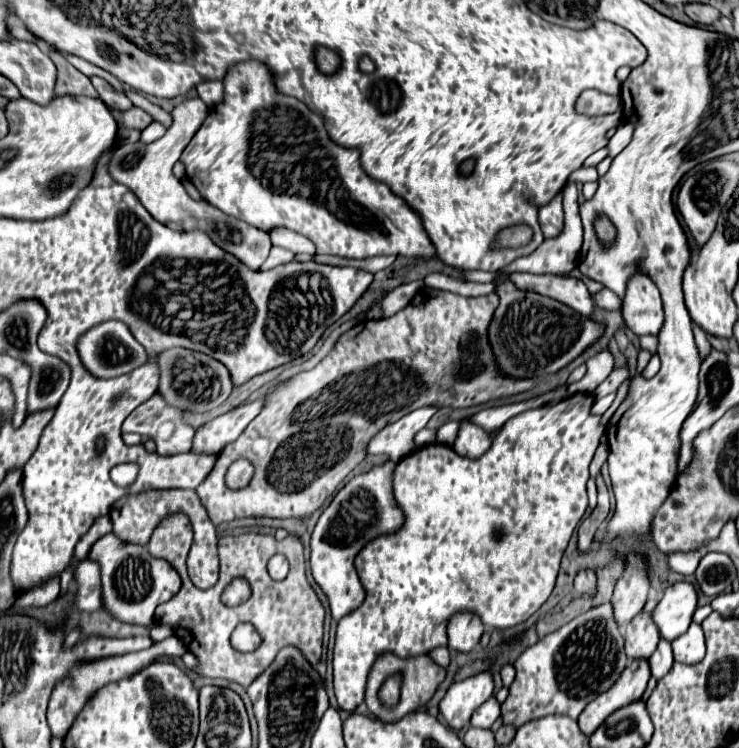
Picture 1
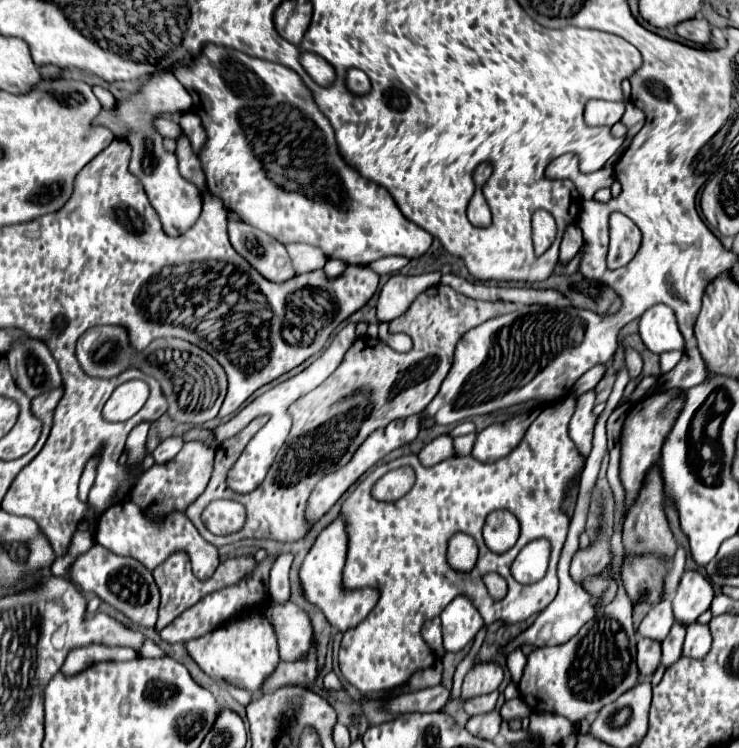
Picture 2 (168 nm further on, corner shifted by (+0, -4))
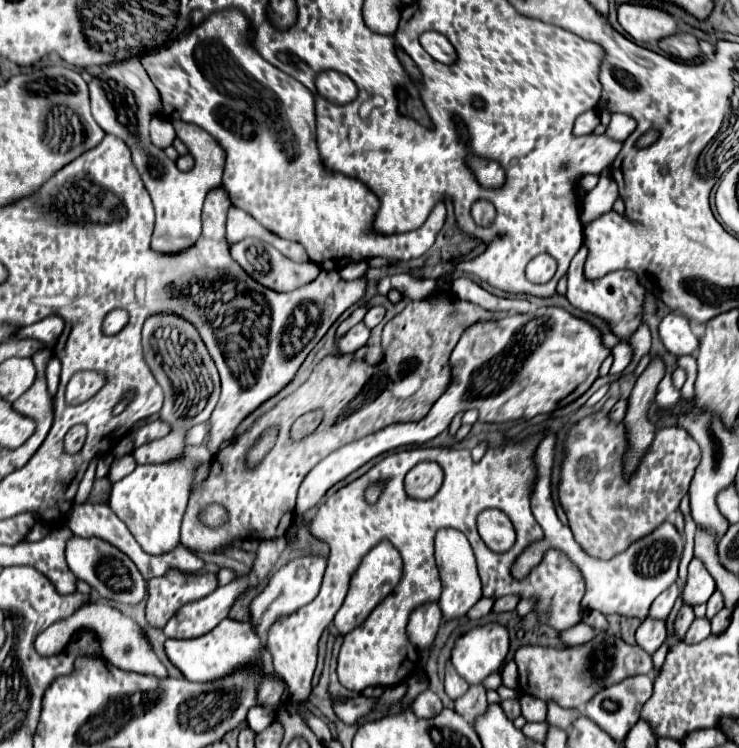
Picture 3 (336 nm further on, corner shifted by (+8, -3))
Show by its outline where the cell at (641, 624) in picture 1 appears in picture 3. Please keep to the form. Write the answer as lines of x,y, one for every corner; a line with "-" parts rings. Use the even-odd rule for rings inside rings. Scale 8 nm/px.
673,584
669,590
665,590
663,594
659,594
659,596
655,598
655,602
651,604
651,608
649,608
649,618
667,620
669,614
671,614
671,610
673,610
673,604
675,604
677,596
679,596
677,584

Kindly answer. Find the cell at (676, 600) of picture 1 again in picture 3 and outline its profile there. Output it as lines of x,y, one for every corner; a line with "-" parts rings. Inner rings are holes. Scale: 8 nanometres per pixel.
693,558
689,564
687,582
681,588
683,604
687,604
687,606
705,604
713,592
715,592
715,582
713,582
711,574
705,570
705,566
699,558

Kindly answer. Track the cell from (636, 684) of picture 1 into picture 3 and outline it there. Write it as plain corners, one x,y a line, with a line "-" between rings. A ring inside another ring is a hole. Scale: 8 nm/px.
647,618
639,628
637,628
637,634
635,634
635,640
637,640
637,646
643,648
647,654
653,654
667,638
667,628
665,628
665,622
661,620
651,620

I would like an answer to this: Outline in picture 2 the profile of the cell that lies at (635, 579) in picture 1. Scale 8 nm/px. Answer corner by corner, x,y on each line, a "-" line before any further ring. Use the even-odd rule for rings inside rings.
655,463
655,467
649,469
643,487
639,489
631,507
627,509
627,517
623,525
623,547
625,547
625,555
639,555
639,553
659,553
663,557
675,555
677,545
665,517
665,487
663,487
659,463

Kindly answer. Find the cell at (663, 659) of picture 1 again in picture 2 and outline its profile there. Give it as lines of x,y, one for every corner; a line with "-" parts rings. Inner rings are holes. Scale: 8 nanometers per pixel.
675,623
667,635
667,639
663,641
663,657
661,657
661,663
665,667
669,667
671,663
675,663
679,657
681,657
681,651
683,651
683,641
685,641
685,631
687,631
687,625
683,623

